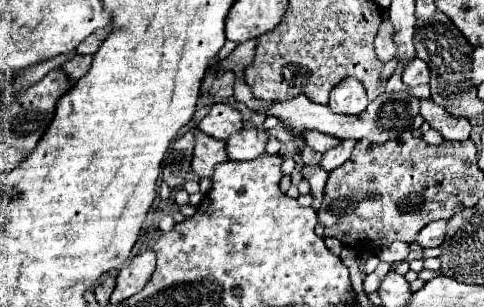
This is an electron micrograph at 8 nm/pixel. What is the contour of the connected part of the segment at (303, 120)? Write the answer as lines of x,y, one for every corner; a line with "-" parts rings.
410,91
380,95
376,101
372,101
368,105
364,115
336,115
330,111
328,105
318,105
304,95
298,95
296,99
284,101
284,103
270,103
270,115
278,117
282,123
290,123
290,127
298,133
302,133
306,129
316,129
330,137
338,137
340,141
344,141
344,139
358,141
358,139
368,137
368,141
372,141
372,143
386,143
392,137
398,137
398,133
408,131
412,127
414,117
418,115
418,109
420,109
420,99
414,97

